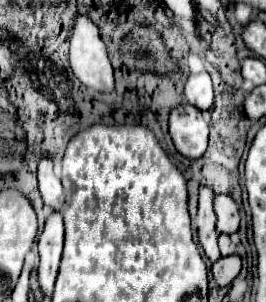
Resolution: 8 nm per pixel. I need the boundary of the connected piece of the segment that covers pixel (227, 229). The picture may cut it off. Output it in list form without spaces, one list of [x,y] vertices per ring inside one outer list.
[[[214,195],[214,213],[218,233],[234,233],[240,225],[238,205],[228,195]]]

